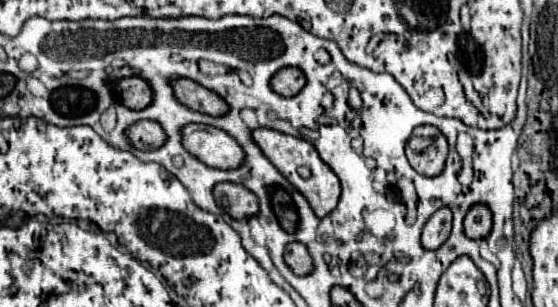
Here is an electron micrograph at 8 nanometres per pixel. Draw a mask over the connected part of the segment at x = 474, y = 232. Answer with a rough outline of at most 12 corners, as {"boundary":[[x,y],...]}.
{"boundary":[[482,204],[464,218],[464,232],[472,240],[486,238],[492,214]]}

